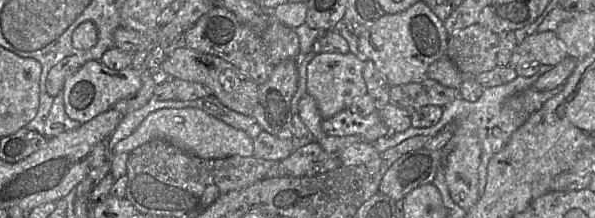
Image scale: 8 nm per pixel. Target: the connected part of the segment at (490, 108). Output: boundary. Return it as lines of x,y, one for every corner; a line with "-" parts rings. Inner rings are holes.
540,74
532,77
518,76
509,83
485,88
481,97
475,101
470,102
461,97
457,97
443,108
443,114
440,120
433,126
427,128
415,128
410,126
403,132
389,132
383,137
378,138
371,144
378,152
384,152
389,148
397,146
403,141
418,135
436,136
446,125
454,124
455,132
448,143
441,149
442,166
445,165
447,155
456,147
456,145
466,136
473,135
478,139
481,147
481,158
478,167
479,183
478,192
481,196
486,187
488,164
491,158
498,153
507,144
512,134
521,127
528,118
536,111
541,109
546,101
554,97
562,90
562,86
550,91
536,91
533,84
537,81
-
519,94
518,96
514,96

